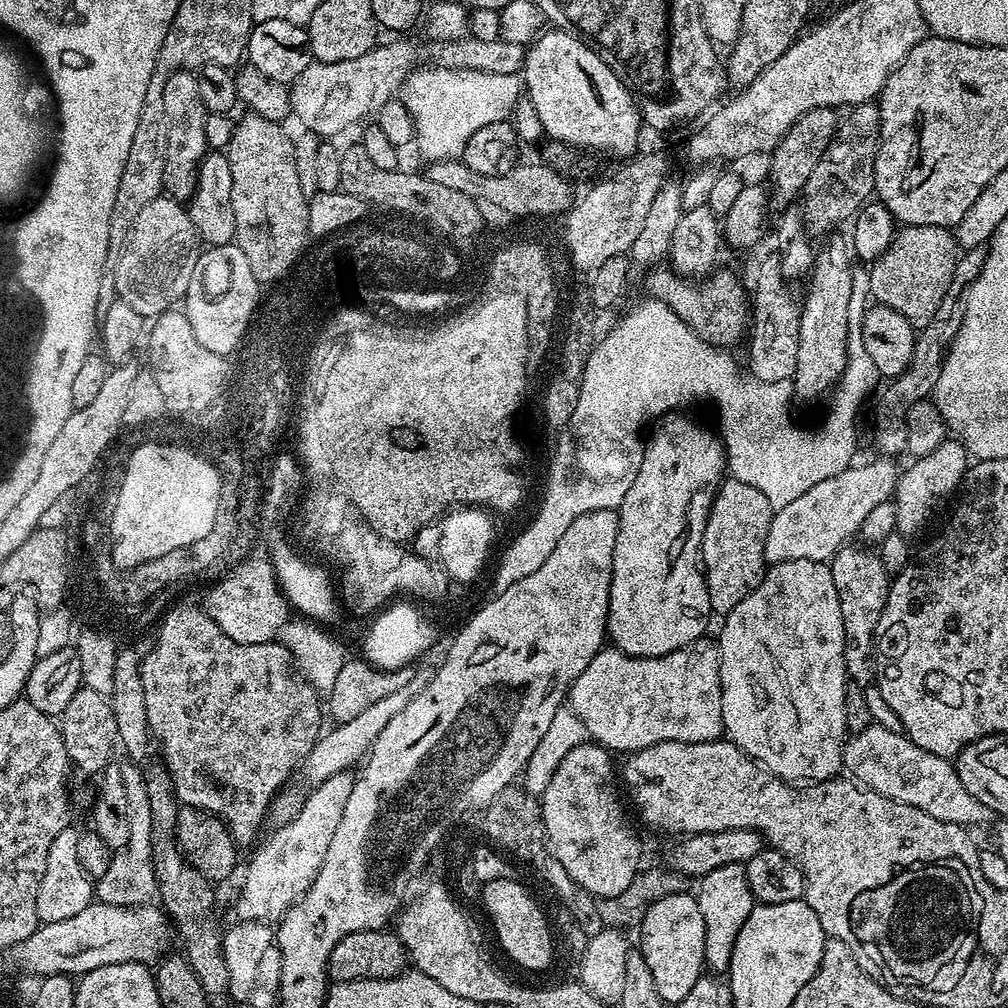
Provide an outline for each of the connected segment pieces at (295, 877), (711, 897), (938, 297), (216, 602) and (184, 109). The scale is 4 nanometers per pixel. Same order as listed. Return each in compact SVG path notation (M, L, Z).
M348 770L326 778L305 795L304 805L290 823L273 827L273 832L263 837L264 844L255 845L256 853L248 860L240 893L236 896L237 921L256 920L259 924L279 921L304 896L314 878L318 878L318 870L322 870L330 838L334 838L338 822L342 822L342 810L346 810L353 779L353 773Z
M742 864L718 866L718 870L710 870L710 874L699 877L698 884L700 892L697 891L695 897L702 910L702 922L706 926L704 962L709 969L713 968L711 969L713 973L724 974L730 966L730 954L734 954L734 942L738 938L738 930L742 930L742 922L746 922L754 907L752 891L746 882Z
M938 226L901 227L892 237L890 246L877 260L871 261L868 272L868 288L872 291L873 301L884 304L890 310L896 310L919 330L934 318L950 282L954 278L958 247L953 233Z
M256 560L253 563L240 562L236 565L236 576L220 584L216 591L212 592L209 607L212 615L220 622L218 630L234 642L243 644L267 644L275 641L280 634L280 628L290 619L290 605L286 601L284 592L276 580L276 571L271 564L261 563Z
M185 70L170 74L170 78L166 78L166 86L162 86L162 103L166 109L166 138L168 139L163 191L171 199L187 202L196 193L200 164L209 151L206 142L206 118L209 111L200 97L196 72Z

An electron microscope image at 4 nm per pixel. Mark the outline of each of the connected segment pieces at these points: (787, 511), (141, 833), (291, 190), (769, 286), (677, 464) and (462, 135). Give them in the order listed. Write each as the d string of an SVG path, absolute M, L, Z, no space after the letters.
M879 457L874 462L860 466L851 465L842 473L818 482L817 486L794 498L789 505L777 509L772 515L763 546L765 563L774 565L801 558L807 561L831 561L838 549L859 533L862 521L870 511L895 495L900 472L894 464L893 459Z
M132 762L120 764L122 783L126 786L126 819L130 836L126 846L115 849L110 870L95 881L94 896L99 903L133 908L136 904L151 904L157 895L156 875L152 865L152 823L150 822L150 794L146 794L146 776Z
M244 114L241 120L235 121L226 149L230 174L234 178L234 190L230 190L230 198L234 202L234 243L242 250L242 254L246 254L246 259L250 261L250 270L254 270L254 278L264 286L268 286L271 280L283 281L301 263L304 256L302 254L310 244L308 200L298 178L298 166L295 164L290 135L280 128L283 127L275 120Z
M779 255L766 257L756 272L756 285L750 288L750 335L746 343L747 371L755 380L767 384L791 380L798 362L798 326L802 304L797 293L795 296L788 288L791 287L780 269Z
M669 414L655 425L656 433L649 435L646 440L642 466L634 478L634 486L626 490L626 498L622 498L618 515L620 525L618 526L618 538L614 546L614 562L612 563L612 577L610 578L610 598L608 599L608 631L607 639L611 641L620 651L628 656L665 656L674 650L682 650L690 642L701 639L708 628L708 619L714 616L708 597L708 587L704 581L702 565L700 563L700 543L702 534L706 530L708 512L712 509L712 501L716 498L716 489L720 487L726 476L726 449L721 437L715 431L707 432L699 428L692 420L687 420L681 414Z
M431 67L413 70L402 89L402 101L413 120L414 144L420 147L425 161L458 160L463 157L470 134L482 130L482 126L490 126L490 122L502 122L511 117L522 95L522 84L516 76Z

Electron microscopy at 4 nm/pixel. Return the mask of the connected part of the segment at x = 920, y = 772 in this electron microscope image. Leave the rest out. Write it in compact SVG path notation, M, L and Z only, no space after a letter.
M873 722L866 730L849 735L844 742L843 767L846 772L848 768L847 775L857 784L894 802L914 806L930 814L930 818L965 826L993 823L994 813L990 806L982 806L982 802L962 786L962 778L958 778L953 761L914 746L903 732L886 730Z

